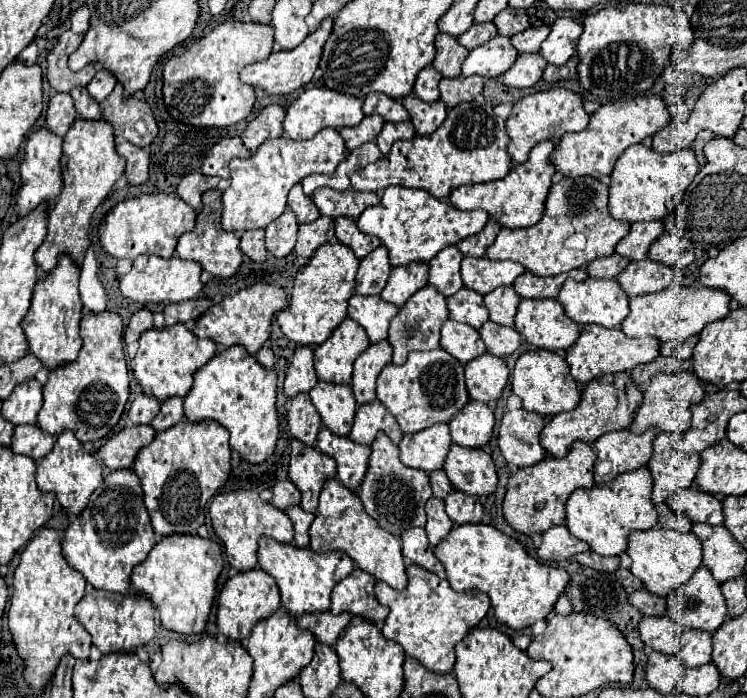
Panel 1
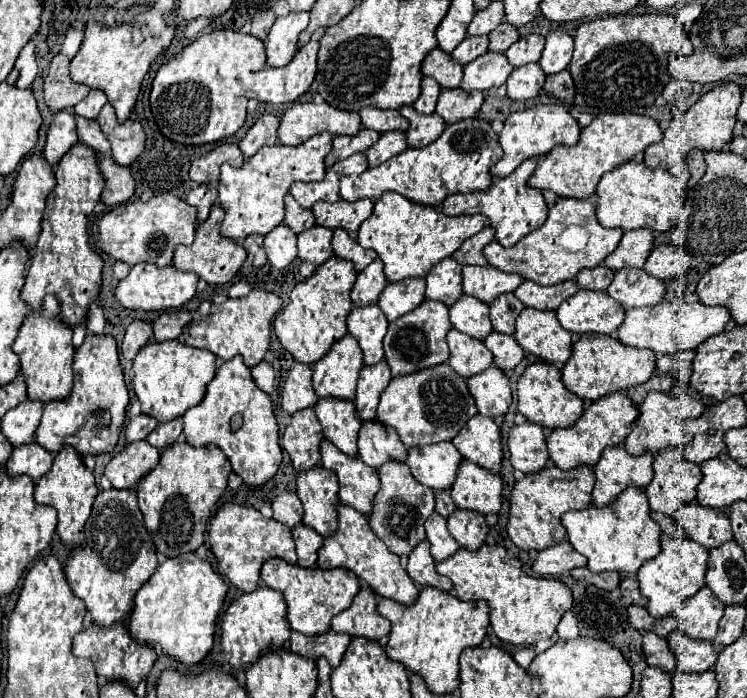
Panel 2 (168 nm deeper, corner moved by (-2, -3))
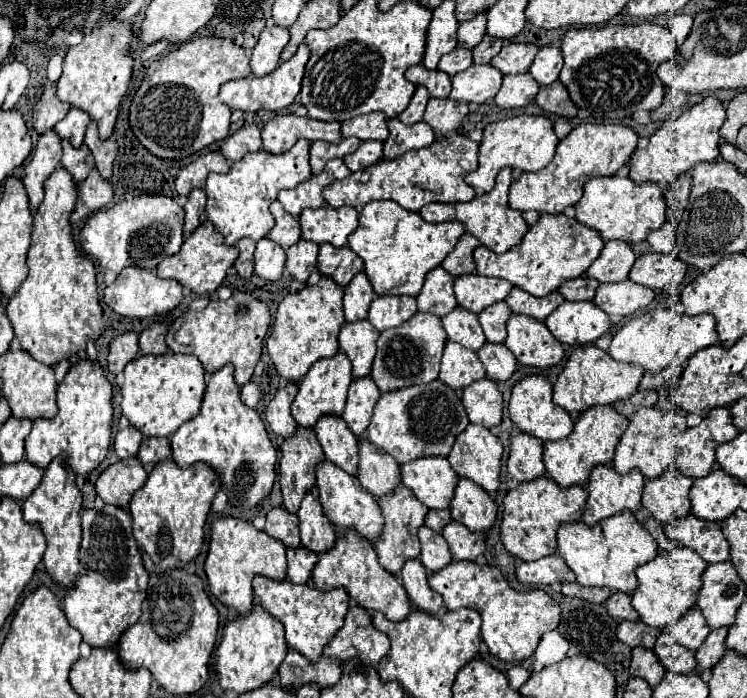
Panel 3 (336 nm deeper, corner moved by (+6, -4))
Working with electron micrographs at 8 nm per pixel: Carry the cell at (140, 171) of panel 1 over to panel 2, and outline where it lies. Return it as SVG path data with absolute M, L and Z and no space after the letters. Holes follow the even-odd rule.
M106 152L100 160L100 168L102 168L102 174L106 178L102 202L106 202L110 206L118 206L118 204L130 200L134 190L136 190L136 180L132 178L130 166L114 164L112 154Z

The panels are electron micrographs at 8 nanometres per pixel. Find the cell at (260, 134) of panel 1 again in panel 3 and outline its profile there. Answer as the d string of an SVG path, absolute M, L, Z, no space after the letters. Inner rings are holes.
M244 125L242 129L238 129L234 135L230 135L222 147L220 153L228 159L228 161L240 161L246 153L258 151L262 147L260 141L260 129L256 125Z

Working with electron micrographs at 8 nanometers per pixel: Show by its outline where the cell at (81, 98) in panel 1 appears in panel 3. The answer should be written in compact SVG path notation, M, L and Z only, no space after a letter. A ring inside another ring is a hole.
M62 141L62 161L60 165L72 175L74 183L82 183L88 173L94 169L94 161L90 161L90 153L86 153L86 147L82 149L70 149L66 141Z

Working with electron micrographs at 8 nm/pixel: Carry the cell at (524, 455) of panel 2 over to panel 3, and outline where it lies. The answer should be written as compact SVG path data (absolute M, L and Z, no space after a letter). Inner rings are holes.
M526 433L514 435L510 439L508 473L522 483L542 477L544 475L542 441L538 441L536 437L528 437Z

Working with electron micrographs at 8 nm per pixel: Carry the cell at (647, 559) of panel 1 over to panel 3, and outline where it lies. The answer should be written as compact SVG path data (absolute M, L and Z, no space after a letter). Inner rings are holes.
M676 549L676 551L662 551L652 561L636 569L638 575L638 589L632 595L632 607L638 611L640 619L656 629L672 627L688 609L696 605L698 591L702 589L702 573L708 563L698 557L692 549Z

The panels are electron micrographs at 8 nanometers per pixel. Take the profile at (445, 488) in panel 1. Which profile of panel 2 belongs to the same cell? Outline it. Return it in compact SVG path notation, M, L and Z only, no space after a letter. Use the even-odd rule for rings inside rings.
M448 490L436 492L436 512L442 514L444 518L448 518L450 512L454 512L452 508L454 508L454 502L452 502L452 498L450 498L450 492L448 492Z

